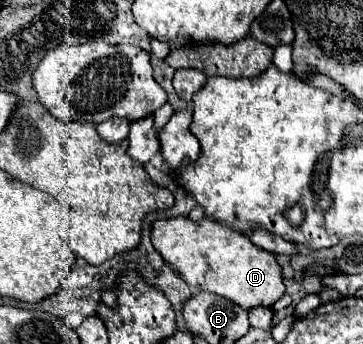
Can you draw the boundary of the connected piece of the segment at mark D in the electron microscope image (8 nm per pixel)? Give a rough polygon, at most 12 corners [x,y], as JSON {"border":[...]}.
{"border":[[210,217],[150,239],[192,289],[244,309],[284,295],[276,257]]}

